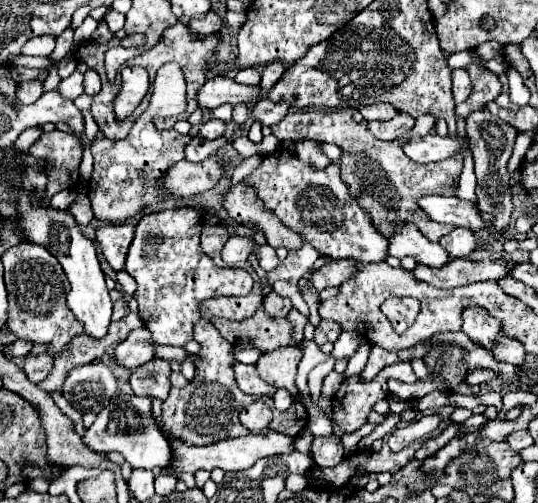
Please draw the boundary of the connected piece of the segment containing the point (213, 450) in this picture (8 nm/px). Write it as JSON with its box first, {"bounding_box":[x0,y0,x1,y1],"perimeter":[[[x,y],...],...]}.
{"bounding_box":[152,399,294,475],"perimeter":[[[153,399],[152,401],[152,415],[158,423],[158,427],[164,431],[164,435],[168,437],[170,441],[170,447],[172,447],[172,459],[170,459],[170,465],[168,465],[168,471],[172,475],[182,475],[182,473],[196,473],[198,469],[204,469],[204,471],[212,471],[216,467],[220,467],[222,471],[230,473],[230,471],[242,471],[242,469],[248,469],[250,465],[254,465],[258,459],[262,457],[270,457],[270,455],[280,455],[280,453],[290,453],[294,449],[294,439],[292,437],[284,437],[276,431],[268,431],[264,435],[260,433],[250,433],[246,437],[230,437],[230,439],[224,439],[224,441],[218,441],[218,443],[210,443],[210,445],[202,445],[202,447],[192,447],[176,437],[172,437],[164,427],[162,427],[162,401],[159,399]]]}

